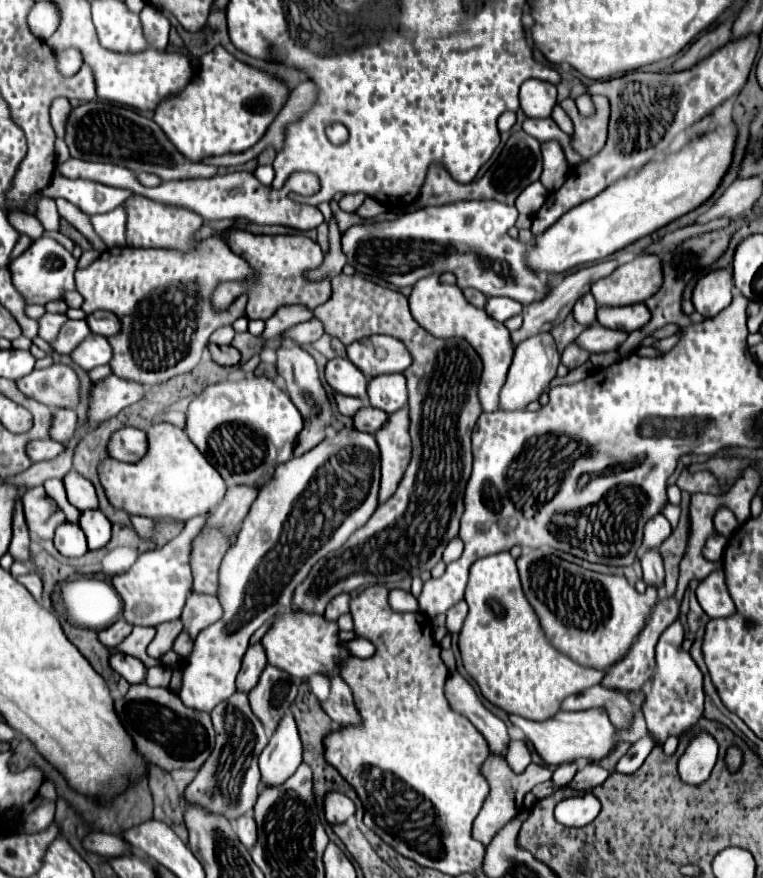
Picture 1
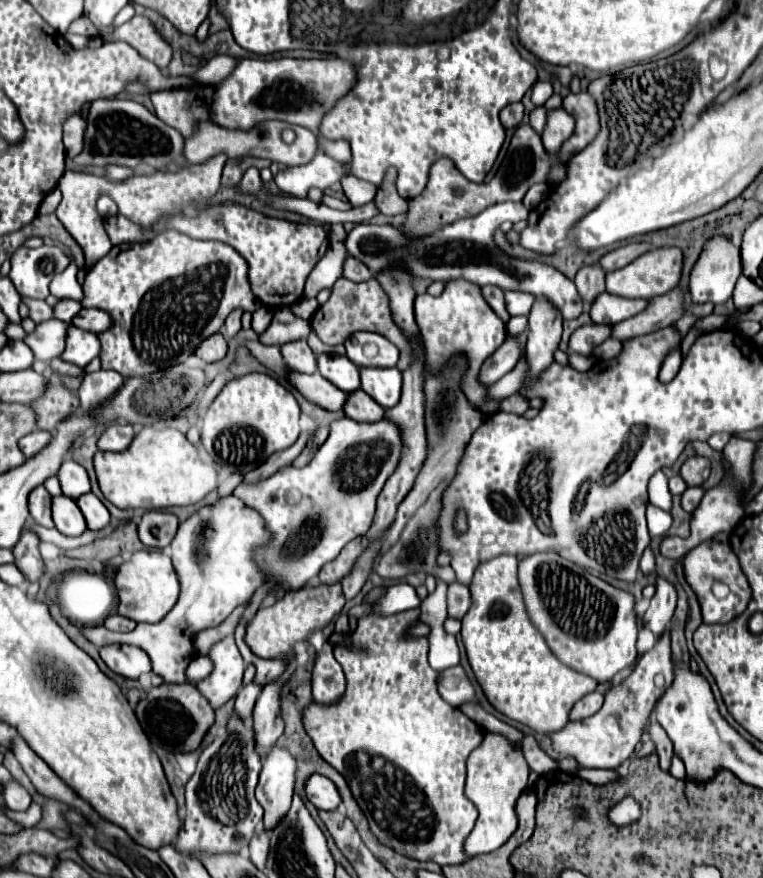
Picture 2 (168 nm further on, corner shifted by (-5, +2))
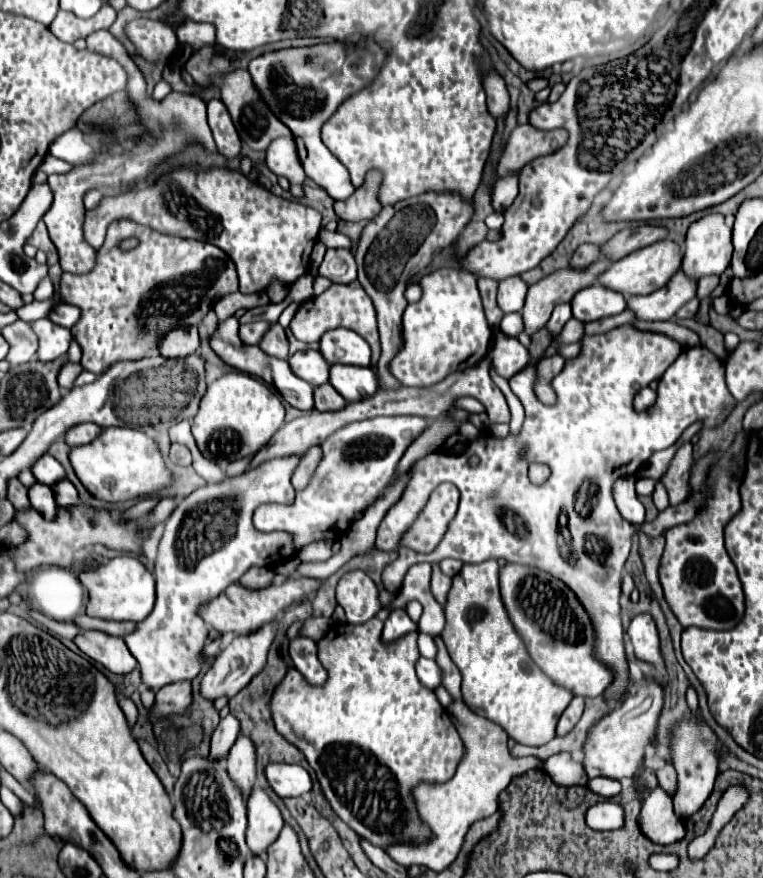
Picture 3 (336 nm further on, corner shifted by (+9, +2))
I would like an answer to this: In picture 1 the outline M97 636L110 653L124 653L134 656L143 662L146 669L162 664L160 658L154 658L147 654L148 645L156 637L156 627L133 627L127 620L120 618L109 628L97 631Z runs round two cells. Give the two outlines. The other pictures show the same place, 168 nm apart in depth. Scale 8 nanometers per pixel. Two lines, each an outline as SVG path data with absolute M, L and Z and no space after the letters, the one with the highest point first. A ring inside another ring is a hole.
M120 618L114 624L111 624L109 628L103 628L97 631L98 639L101 644L106 647L117 647L132 633L133 626L127 622L127 620Z
M134 626L132 633L124 639L117 647L107 647L110 653L124 653L134 656L143 662L146 669L160 666L162 660L147 654L148 645L156 637L156 627Z

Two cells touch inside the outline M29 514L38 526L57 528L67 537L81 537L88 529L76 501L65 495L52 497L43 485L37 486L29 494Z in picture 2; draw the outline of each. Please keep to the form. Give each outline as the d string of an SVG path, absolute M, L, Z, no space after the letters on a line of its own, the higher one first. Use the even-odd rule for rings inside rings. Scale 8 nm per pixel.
M37 486L29 494L29 514L31 520L38 526L45 528L55 528L52 516L52 500L53 497L45 486Z
M65 495L53 497L52 516L55 528L67 537L81 537L88 529L87 521L76 501Z

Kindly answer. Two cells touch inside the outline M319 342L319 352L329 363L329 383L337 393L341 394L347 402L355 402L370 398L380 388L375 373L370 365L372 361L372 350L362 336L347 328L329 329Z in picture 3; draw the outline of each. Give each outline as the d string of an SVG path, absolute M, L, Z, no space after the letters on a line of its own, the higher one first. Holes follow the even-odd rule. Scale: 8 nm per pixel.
M347 328L329 329L319 342L319 352L329 365L370 367L372 350L362 336Z
M330 365L328 384L347 402L370 398L380 388L372 368L354 365Z

